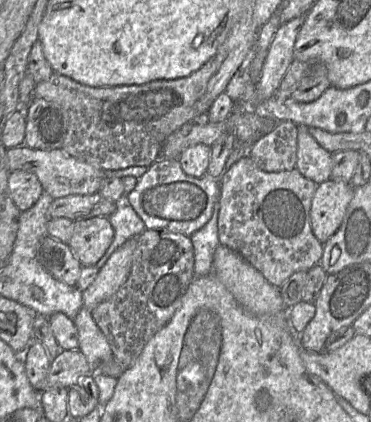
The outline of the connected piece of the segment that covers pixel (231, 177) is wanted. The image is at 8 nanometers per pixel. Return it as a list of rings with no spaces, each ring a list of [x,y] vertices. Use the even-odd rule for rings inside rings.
[[[245,155],[238,159],[227,171],[225,171],[220,179],[220,191],[219,191],[219,216],[218,216],[218,238],[219,244],[228,247],[234,252],[242,256],[247,262],[255,267],[273,286],[280,289],[282,284],[295,272],[297,271],[308,271],[313,266],[320,263],[323,246],[313,234],[311,229],[310,210],[312,199],[317,187],[317,184],[312,180],[304,177],[296,168],[281,172],[265,172],[261,170],[253,160]]]

